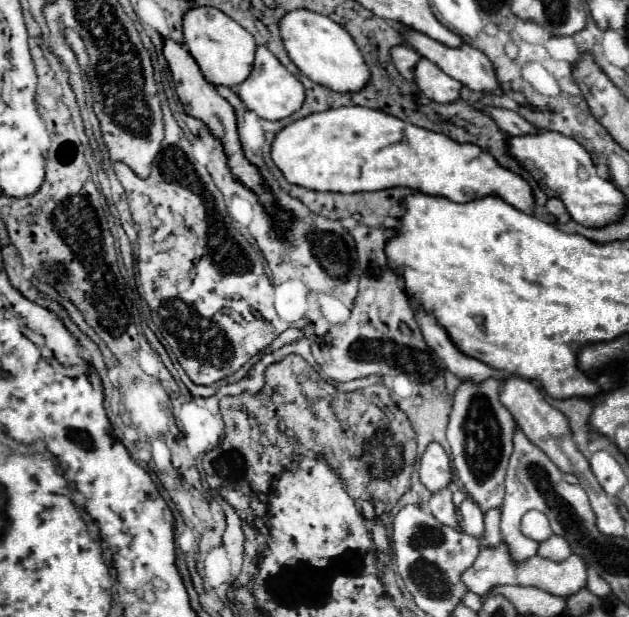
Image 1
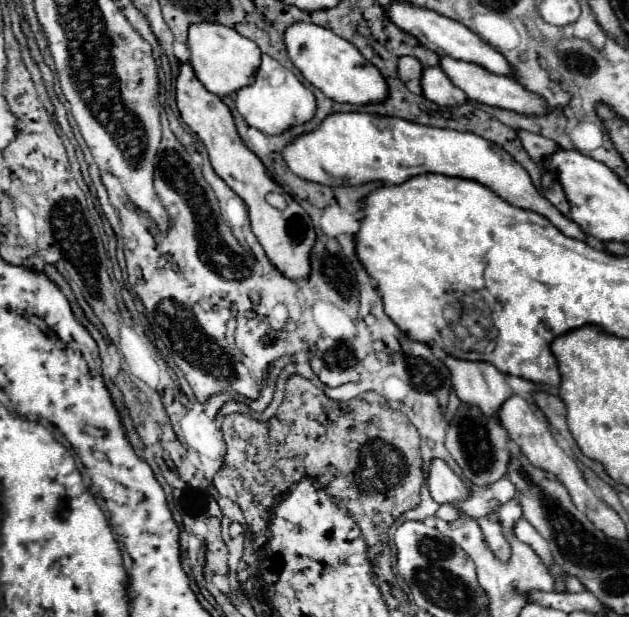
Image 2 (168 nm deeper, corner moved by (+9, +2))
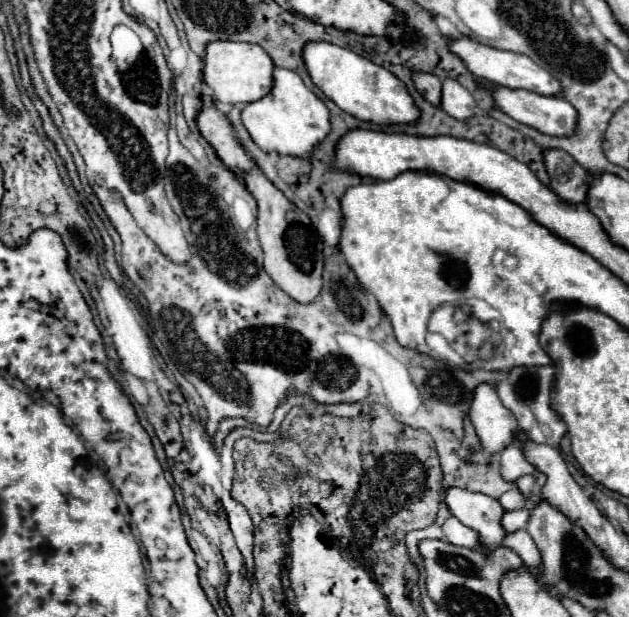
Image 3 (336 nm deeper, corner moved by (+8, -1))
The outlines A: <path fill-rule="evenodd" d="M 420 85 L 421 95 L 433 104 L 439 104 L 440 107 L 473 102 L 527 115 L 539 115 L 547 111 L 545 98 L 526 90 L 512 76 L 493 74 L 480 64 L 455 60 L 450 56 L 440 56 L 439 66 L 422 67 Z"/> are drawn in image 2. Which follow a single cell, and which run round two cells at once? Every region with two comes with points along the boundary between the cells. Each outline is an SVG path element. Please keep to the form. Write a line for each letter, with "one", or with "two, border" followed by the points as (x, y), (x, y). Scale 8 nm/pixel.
A: two, border (438, 67), (465, 94), (468, 101)

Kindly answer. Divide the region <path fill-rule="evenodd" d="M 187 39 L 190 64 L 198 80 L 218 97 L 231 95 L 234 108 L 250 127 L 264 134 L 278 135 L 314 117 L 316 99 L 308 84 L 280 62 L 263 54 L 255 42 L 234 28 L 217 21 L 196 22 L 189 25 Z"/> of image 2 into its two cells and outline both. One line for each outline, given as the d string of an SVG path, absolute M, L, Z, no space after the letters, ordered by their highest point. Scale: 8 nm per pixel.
M217 21L190 24L187 39L190 64L198 80L209 92L213 92L218 97L232 96L240 88L253 84L263 54L255 42L245 38L234 28Z
M261 54L253 84L240 88L232 97L234 108L245 122L268 135L278 135L291 126L303 125L314 117L316 110L316 99L308 84L268 54Z

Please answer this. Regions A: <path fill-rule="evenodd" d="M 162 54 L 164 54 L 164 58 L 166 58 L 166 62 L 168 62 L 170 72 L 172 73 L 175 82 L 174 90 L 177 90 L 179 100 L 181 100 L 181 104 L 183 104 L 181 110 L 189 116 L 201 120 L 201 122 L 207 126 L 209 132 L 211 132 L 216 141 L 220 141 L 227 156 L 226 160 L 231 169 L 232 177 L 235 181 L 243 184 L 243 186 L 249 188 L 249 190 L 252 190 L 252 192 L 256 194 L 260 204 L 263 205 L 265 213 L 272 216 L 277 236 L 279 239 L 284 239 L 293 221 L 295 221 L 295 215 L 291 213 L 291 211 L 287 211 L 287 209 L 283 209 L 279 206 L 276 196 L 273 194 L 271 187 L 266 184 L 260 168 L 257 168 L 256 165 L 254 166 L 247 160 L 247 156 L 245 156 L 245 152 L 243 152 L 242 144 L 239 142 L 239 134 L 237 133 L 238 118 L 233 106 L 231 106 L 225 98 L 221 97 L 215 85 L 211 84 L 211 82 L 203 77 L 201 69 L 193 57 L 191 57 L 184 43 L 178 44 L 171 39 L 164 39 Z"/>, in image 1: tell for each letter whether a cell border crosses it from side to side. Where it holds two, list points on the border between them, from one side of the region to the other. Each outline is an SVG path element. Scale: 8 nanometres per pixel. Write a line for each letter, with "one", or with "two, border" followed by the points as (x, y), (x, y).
A: one

